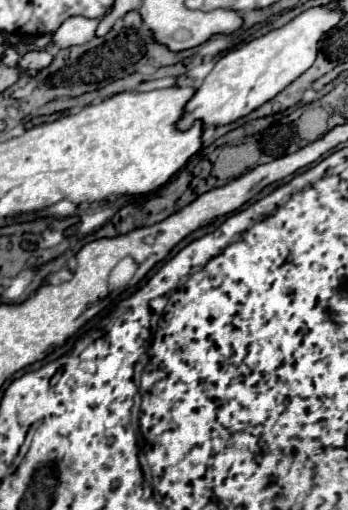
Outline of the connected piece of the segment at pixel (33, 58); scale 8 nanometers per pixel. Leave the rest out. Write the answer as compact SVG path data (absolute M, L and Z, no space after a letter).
M30 51L30 53L26 53L20 59L18 67L20 67L22 73L34 77L38 71L42 71L44 67L48 67L52 63L52 59L54 59L54 55L48 53L48 51Z

